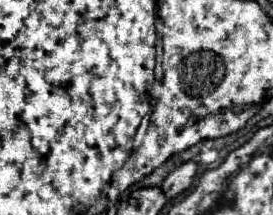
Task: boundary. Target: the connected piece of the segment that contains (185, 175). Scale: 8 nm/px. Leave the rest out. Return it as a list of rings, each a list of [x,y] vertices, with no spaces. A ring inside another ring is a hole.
[[[188,161],[188,163],[182,163],[180,167],[176,167],[162,183],[162,191],[166,197],[176,197],[180,195],[182,191],[186,191],[190,185],[192,185],[192,179],[196,175],[196,163],[194,161]]]

